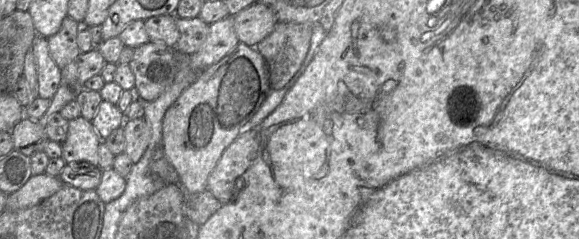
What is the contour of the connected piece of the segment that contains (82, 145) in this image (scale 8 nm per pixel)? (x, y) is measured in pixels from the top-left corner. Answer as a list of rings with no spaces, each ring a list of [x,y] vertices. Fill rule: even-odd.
[[[83,116],[69,120],[68,133],[62,143],[62,158],[66,163],[90,162],[98,165],[101,137],[91,121]]]

